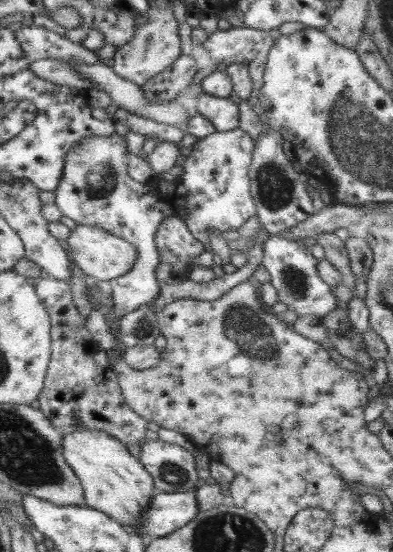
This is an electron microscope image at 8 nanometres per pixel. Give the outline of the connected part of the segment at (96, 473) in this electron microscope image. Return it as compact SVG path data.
M76 429L74 434L64 436L62 449L64 449L64 459L82 482L87 506L105 512L129 531L143 521L143 515L146 514L153 499L155 481L140 459L130 455L126 445L102 429Z

